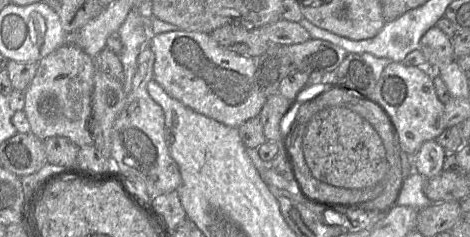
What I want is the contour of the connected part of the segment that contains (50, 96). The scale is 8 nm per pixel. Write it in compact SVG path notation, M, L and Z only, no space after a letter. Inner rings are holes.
M66 42L38 62L36 74L25 90L25 113L30 132L41 140L52 136L67 137L79 148L93 144L90 133L91 99L94 88L96 67L93 57L89 56L74 42Z

